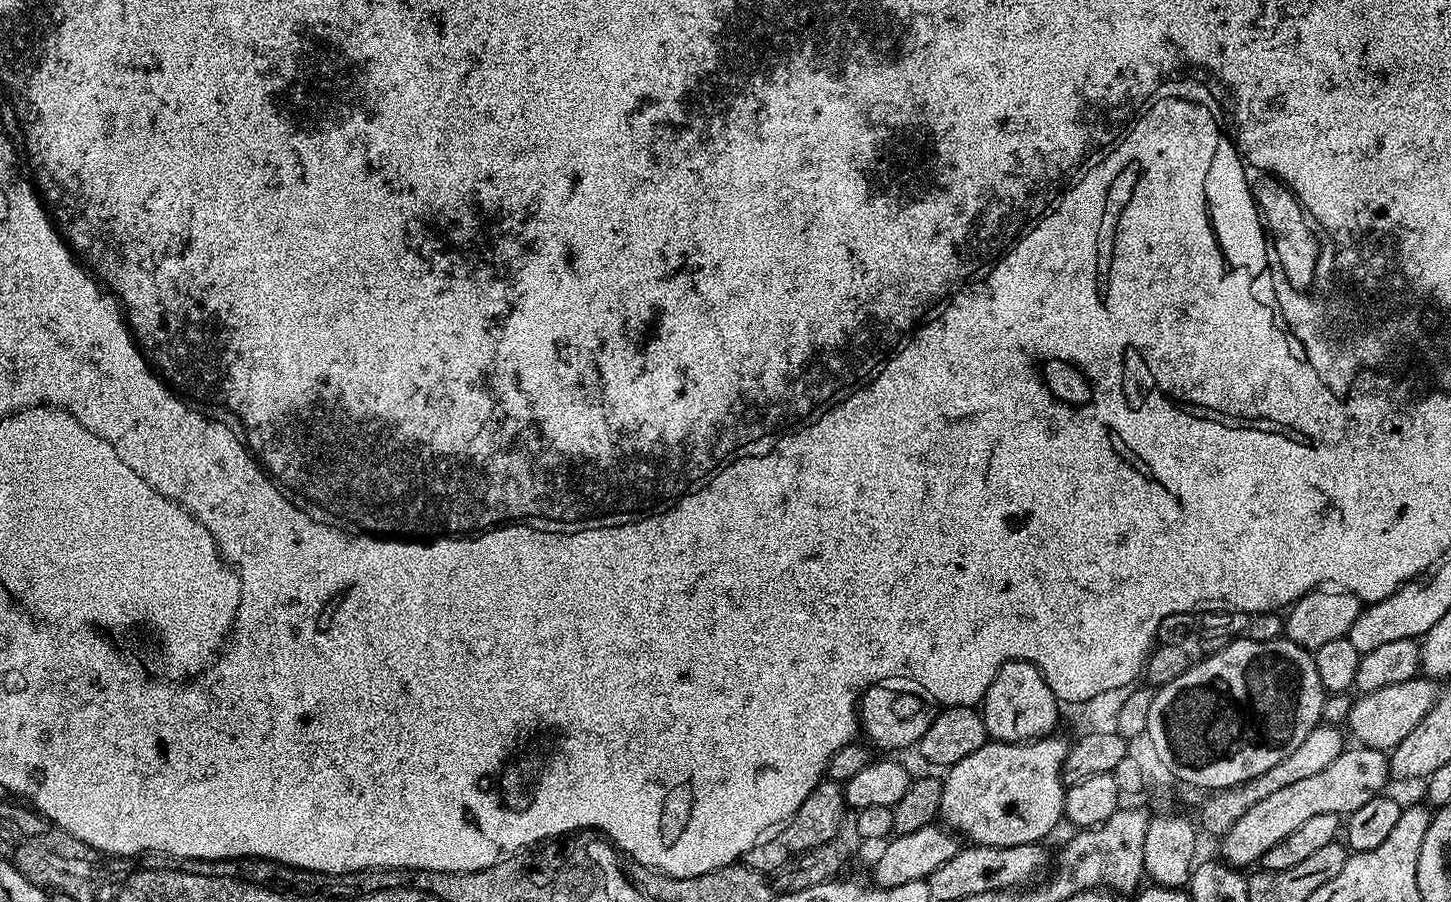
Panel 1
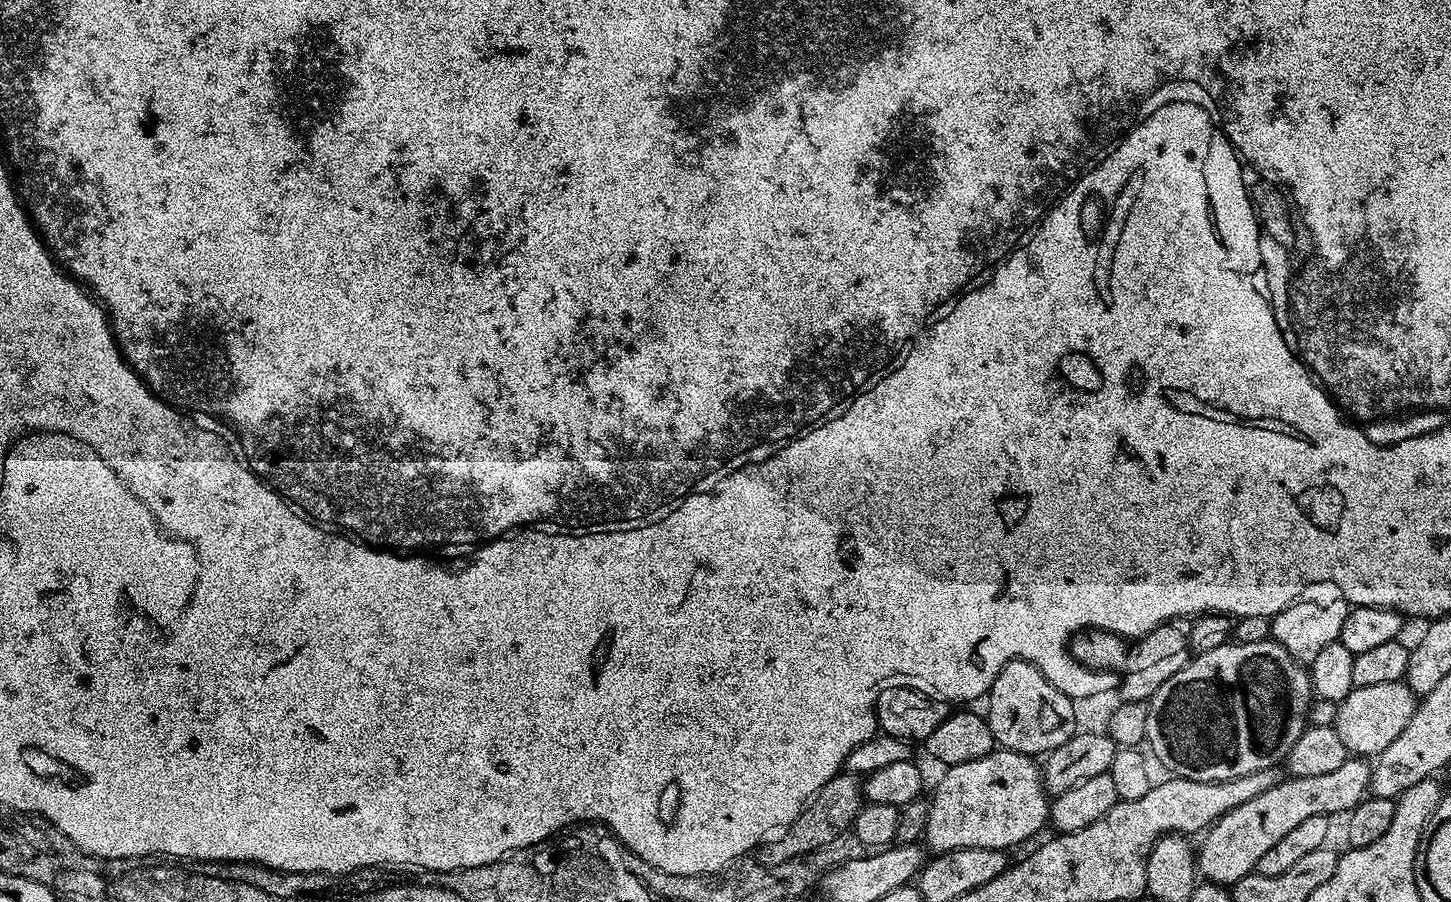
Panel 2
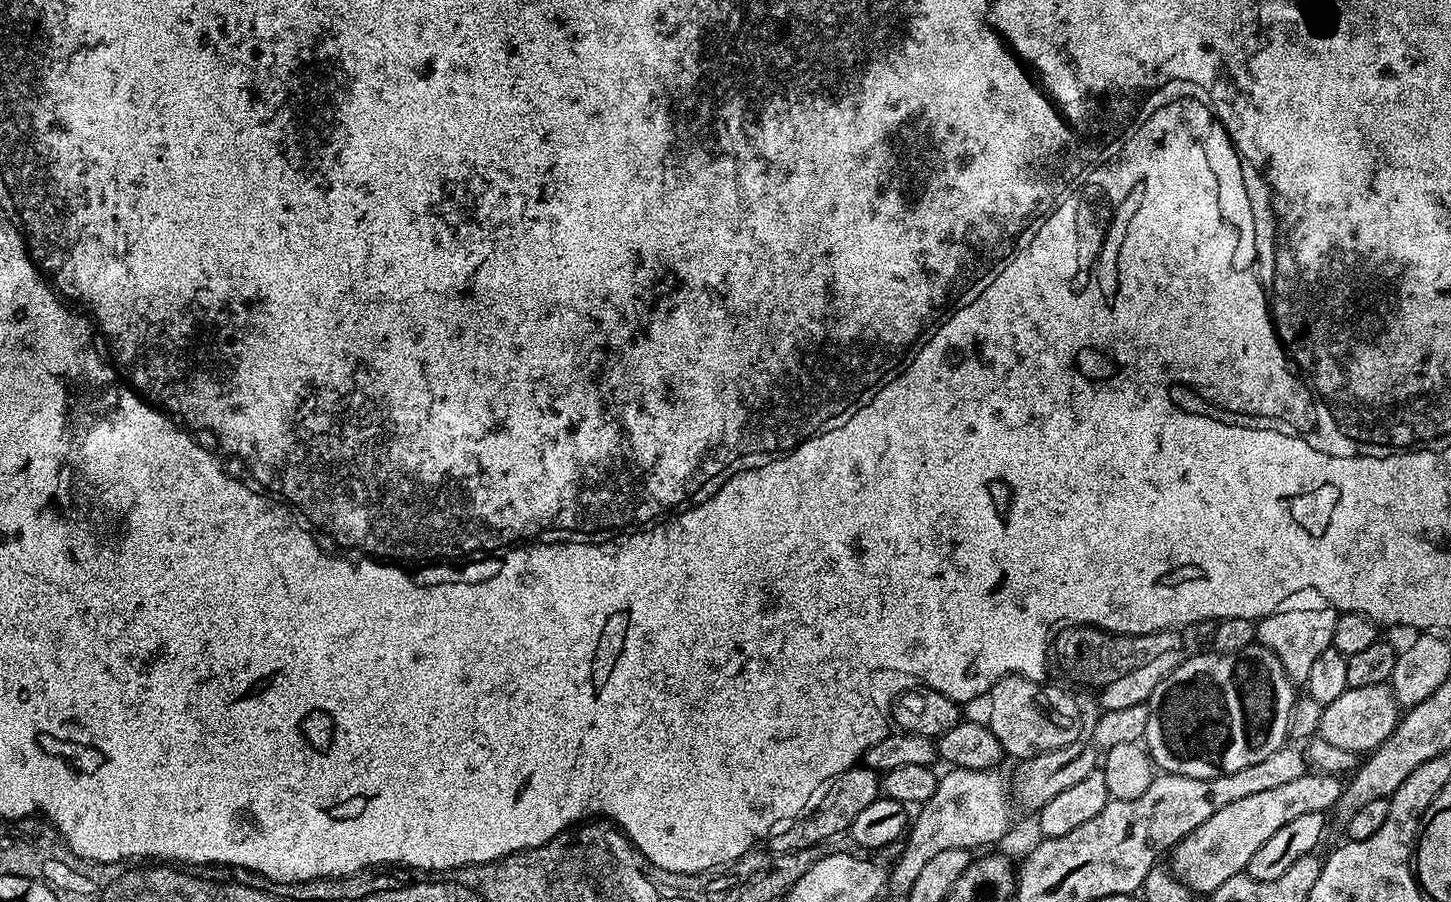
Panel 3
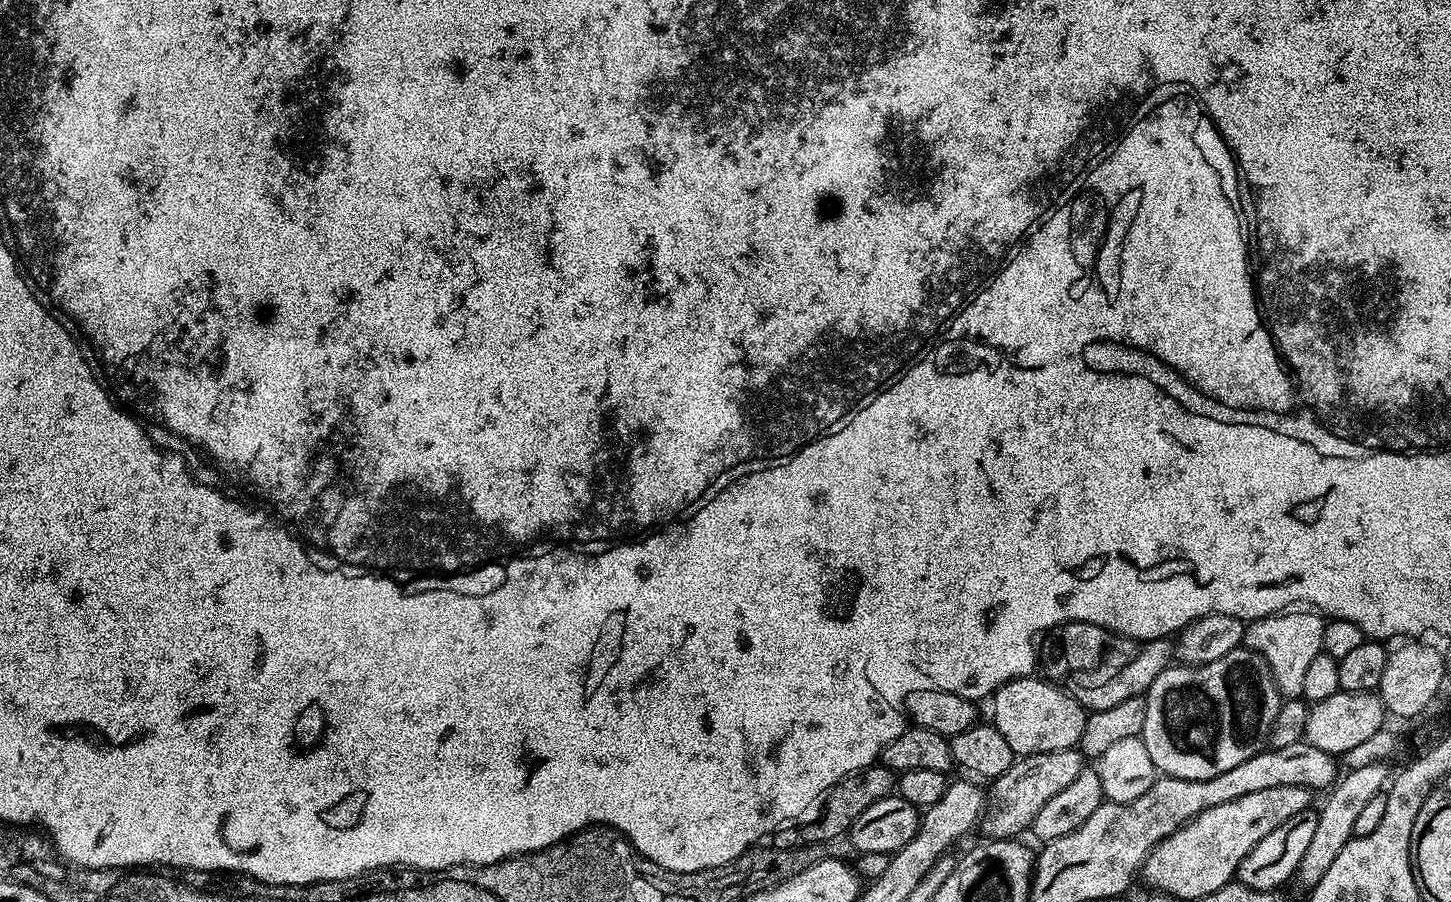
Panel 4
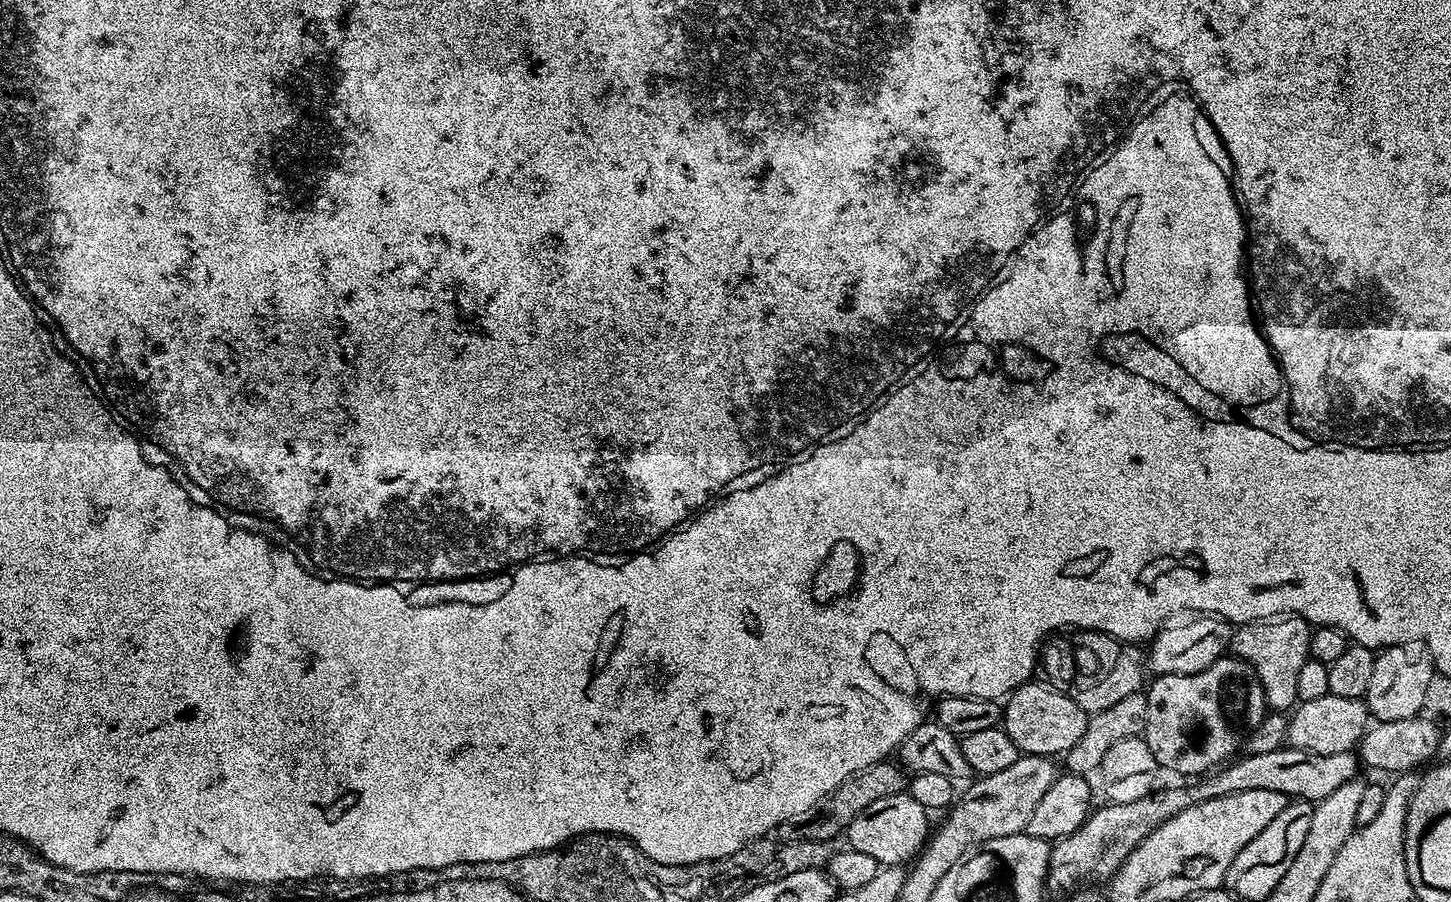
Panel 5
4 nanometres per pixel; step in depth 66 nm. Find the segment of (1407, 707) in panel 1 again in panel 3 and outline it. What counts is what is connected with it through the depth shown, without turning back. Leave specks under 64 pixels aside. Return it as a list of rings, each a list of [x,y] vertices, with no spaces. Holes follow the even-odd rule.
[[[1388,684],[1349,687],[1340,697],[1334,698],[1334,702],[1324,705],[1318,736],[1319,739],[1330,742],[1330,746],[1338,746],[1357,754],[1368,754],[1382,742],[1386,742],[1386,738],[1390,738],[1397,719],[1396,696]]]

